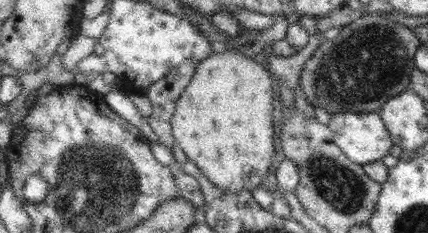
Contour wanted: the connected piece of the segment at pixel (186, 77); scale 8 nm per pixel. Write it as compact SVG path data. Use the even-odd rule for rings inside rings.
M187 59L183 64L174 67L169 75L165 75L145 91L145 96L152 103L154 110L148 116L147 121L159 142L170 151L177 143L172 127L172 118L177 108L176 104L197 74L199 62L199 60Z

